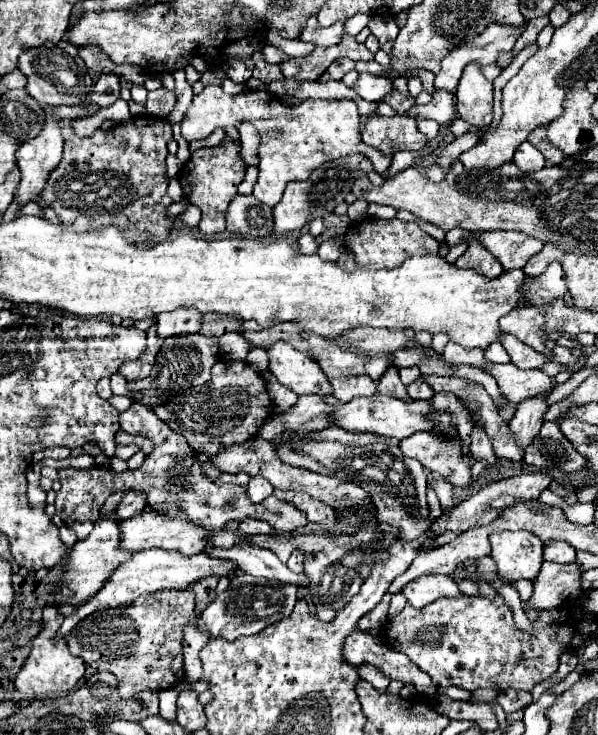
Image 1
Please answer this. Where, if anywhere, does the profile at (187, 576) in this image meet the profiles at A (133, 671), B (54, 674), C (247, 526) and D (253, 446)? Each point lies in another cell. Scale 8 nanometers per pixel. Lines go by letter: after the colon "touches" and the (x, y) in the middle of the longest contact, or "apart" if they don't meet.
A: touches (125, 604)
B: touches (57, 638)
C: apart
D: apart

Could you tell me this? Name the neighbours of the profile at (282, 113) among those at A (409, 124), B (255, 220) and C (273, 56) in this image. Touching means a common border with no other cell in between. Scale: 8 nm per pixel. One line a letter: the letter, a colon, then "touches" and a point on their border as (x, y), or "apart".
A: touches (373, 147)
B: touches (262, 201)
C: apart

